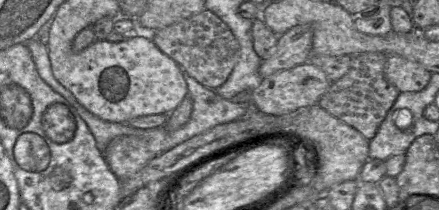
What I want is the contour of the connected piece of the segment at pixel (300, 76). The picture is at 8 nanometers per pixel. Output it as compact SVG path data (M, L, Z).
M307 61L262 79L261 84L253 91L252 104L264 114L286 115L318 103L331 84L332 82L321 68Z

